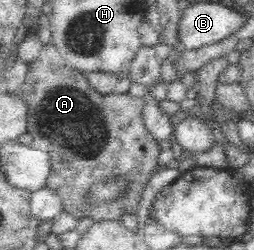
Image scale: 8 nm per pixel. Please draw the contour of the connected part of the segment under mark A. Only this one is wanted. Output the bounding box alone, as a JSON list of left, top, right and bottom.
[19,43,169,223]

